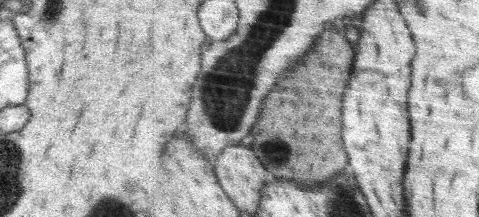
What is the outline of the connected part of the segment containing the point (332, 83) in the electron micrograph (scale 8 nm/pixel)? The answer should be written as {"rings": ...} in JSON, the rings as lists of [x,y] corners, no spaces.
{"rings":[[[329,30],[321,34],[317,46],[301,60],[297,68],[291,70],[291,76],[279,84],[279,90],[271,92],[269,100],[265,100],[263,104],[261,120],[257,122],[257,128],[253,128],[253,136],[257,138],[256,153],[261,156],[261,160],[265,160],[269,172],[273,172],[281,180],[297,180],[299,184],[311,184],[310,187],[316,187],[325,180],[335,178],[341,171],[350,168],[350,154],[341,132],[343,132],[343,98],[351,82],[355,48],[347,40],[347,36],[329,36],[329,34],[331,34]]]}

